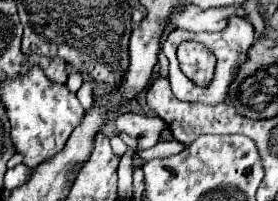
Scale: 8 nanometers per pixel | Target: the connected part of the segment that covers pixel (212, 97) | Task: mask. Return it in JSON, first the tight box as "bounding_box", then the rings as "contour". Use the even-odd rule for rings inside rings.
{"bounding_box":[164,16,256,104],"contour":[[[230,16],[228,20],[228,26],[222,30],[222,32],[212,32],[212,34],[188,34],[184,30],[170,30],[170,34],[166,36],[164,40],[164,54],[166,58],[170,60],[170,84],[172,84],[172,92],[176,98],[180,100],[186,100],[186,102],[202,102],[202,104],[218,104],[218,102],[224,102],[226,98],[226,88],[230,84],[230,78],[234,78],[234,70],[238,70],[238,64],[242,64],[242,60],[246,60],[246,48],[250,48],[250,44],[256,40],[256,34],[254,34],[254,28],[252,24],[242,18],[242,16]],[[182,42],[200,42],[204,44],[214,56],[216,56],[216,68],[214,68],[214,76],[212,80],[206,84],[206,86],[198,86],[196,82],[188,80],[188,76],[180,70],[180,64],[178,64],[178,58],[176,58],[176,48],[182,44]]]}

